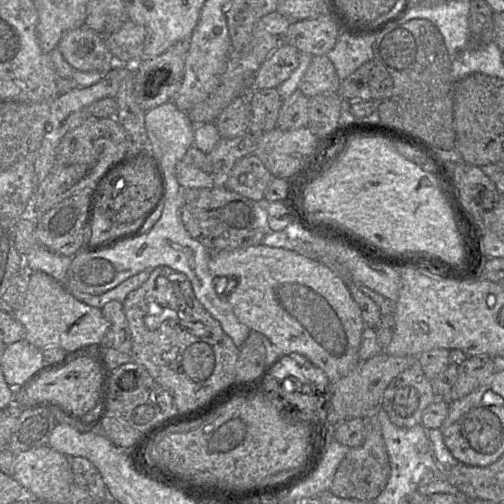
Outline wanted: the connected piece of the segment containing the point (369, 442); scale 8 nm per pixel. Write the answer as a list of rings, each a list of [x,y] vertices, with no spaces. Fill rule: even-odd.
[[[368,415],[362,421],[364,441],[358,447],[349,448],[336,469],[329,490],[340,498],[373,501],[387,484],[390,464],[377,415]]]

